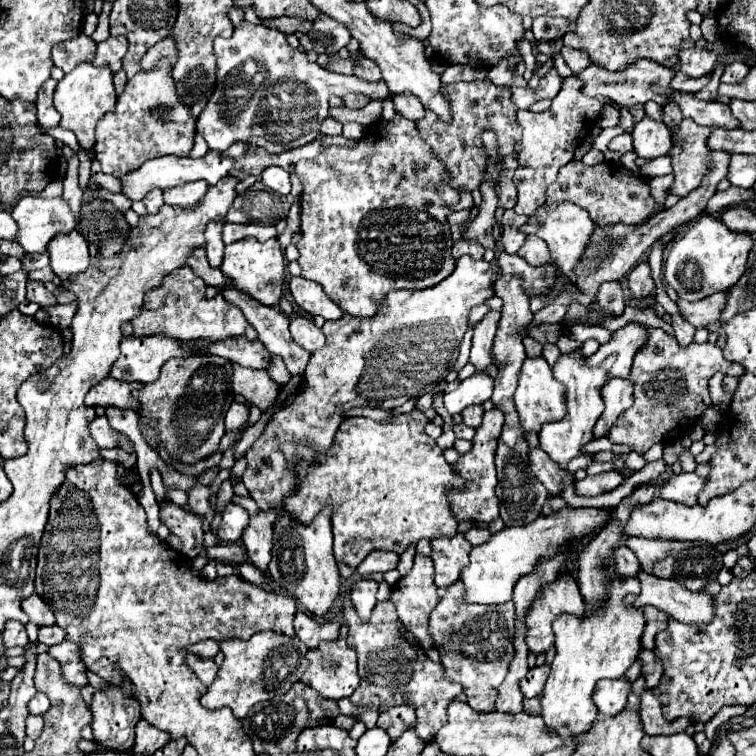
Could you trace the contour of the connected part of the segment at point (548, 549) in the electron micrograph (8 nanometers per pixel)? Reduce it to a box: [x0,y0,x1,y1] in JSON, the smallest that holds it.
[460,507,610,605]

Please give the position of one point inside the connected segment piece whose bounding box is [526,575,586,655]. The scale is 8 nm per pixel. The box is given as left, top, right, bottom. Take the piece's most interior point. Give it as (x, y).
(562, 596)

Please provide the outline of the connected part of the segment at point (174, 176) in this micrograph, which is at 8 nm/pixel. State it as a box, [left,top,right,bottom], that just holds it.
[122,151,234,201]

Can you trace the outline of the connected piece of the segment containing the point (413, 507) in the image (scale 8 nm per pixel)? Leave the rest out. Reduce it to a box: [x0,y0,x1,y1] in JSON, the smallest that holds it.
[282,409,466,579]

